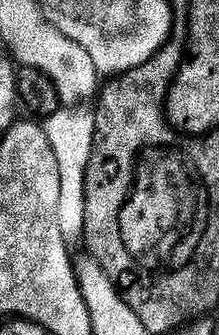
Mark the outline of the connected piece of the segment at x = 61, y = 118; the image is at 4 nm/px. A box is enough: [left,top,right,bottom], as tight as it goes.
[42,106,92,242]

